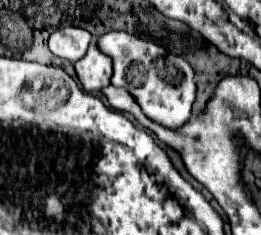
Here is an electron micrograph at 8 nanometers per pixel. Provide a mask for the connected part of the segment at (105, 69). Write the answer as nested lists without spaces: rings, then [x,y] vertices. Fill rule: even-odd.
[[[91,42],[87,54],[81,60],[77,60],[73,64],[73,68],[77,72],[79,82],[83,84],[83,88],[87,92],[99,92],[101,88],[111,84],[109,82],[111,80],[111,72],[113,72],[111,70],[111,58],[101,54],[97,50],[95,42]]]

